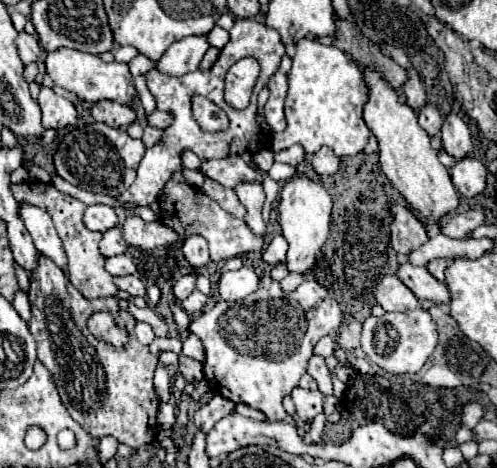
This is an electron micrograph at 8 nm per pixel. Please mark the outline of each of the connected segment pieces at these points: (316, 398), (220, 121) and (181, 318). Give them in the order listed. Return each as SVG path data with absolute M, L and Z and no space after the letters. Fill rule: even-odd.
M296 387L292 389L290 393L294 405L296 405L296 415L306 421L306 419L312 419L316 417L318 413L322 413L322 403L324 403L324 395L316 389L302 389L302 387Z
M196 95L192 99L192 109L196 113L196 121L198 121L200 129L210 131L210 133L228 129L228 115L218 105L214 105L212 101L208 101L206 97Z
M178 303L172 305L172 313L174 313L174 321L176 321L176 325L180 327L180 331L188 331L188 325L190 325L188 313L186 313Z

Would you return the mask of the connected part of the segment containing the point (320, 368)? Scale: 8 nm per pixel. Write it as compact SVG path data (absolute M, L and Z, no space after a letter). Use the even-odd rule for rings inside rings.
M314 355L308 363L308 373L318 381L318 389L324 395L332 395L332 379L330 379L330 369L326 367L324 357Z

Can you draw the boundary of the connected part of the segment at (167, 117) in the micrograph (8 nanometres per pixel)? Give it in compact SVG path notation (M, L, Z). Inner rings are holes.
M154 111L150 117L148 117L148 125L150 127L158 127L158 129L166 129L172 125L172 113L166 113L166 111Z

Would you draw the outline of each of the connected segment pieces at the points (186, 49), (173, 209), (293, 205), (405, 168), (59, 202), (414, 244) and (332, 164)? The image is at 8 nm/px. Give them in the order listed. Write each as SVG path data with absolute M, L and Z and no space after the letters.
M206 35L200 37L186 37L182 41L176 41L160 61L156 61L156 69L164 75L184 75L190 71L196 71L204 53L208 51L208 41Z
M176 173L166 183L164 195L160 197L160 205L162 205L162 221L180 235L180 241L176 245L180 247L186 237L190 237L192 233L200 233L210 243L210 259L212 261L226 261L226 259L236 257L236 255L262 251L262 247L264 247L262 237L256 237L248 229L248 225L244 225L244 221L240 221L240 219L232 217L230 213L226 213L216 201L212 201L202 191L192 189L190 185L186 185L182 173Z
M296 175L282 187L278 211L280 211L282 237L288 241L288 255L286 255L284 265L288 267L290 273L306 275L312 271L312 267L316 263L316 255L328 239L330 209L332 209L330 193L320 183L314 183L306 177Z
M364 69L364 81L370 89L370 99L364 107L364 121L378 139L378 155L384 175L400 191L410 209L422 217L422 221L440 221L440 217L458 207L458 193L446 167L438 161L434 149L430 147L430 137L418 125L416 113L398 101L398 93L378 71Z
M20 183L20 185L12 185L12 193L14 193L16 201L32 203L32 205L46 209L50 213L68 258L68 265L65 270L66 276L84 297L98 299L98 297L112 297L112 295L118 293L112 275L104 269L104 257L98 251L98 243L102 239L102 233L90 231L82 223L82 215L84 215L84 209L86 209L86 205L82 201L78 201L78 199L70 197L70 195L64 195L54 185L46 185L46 183Z
M392 201L390 213L390 245L396 249L398 255L406 255L428 241L424 223L416 219L408 207L400 205L398 201Z
M328 147L318 149L318 151L310 157L310 161L312 161L312 167L314 167L314 171L316 171L318 175L334 175L334 173L338 171L338 165L340 165L340 159L338 159L338 157L334 155L334 151L328 149Z

